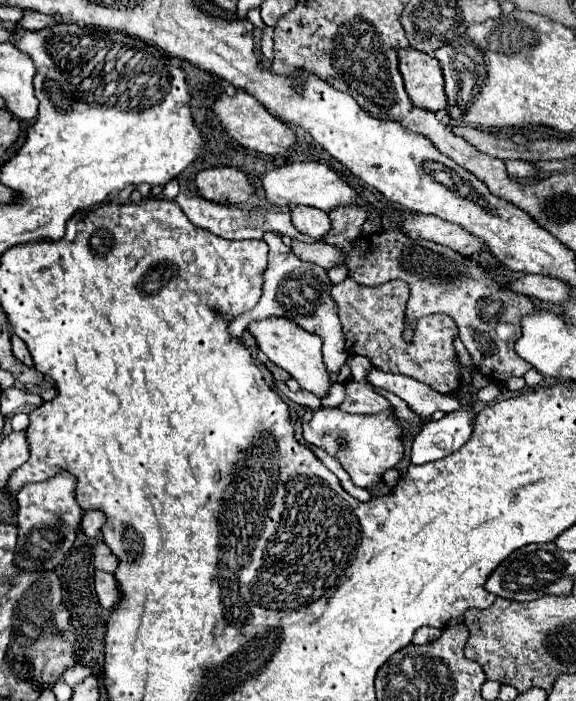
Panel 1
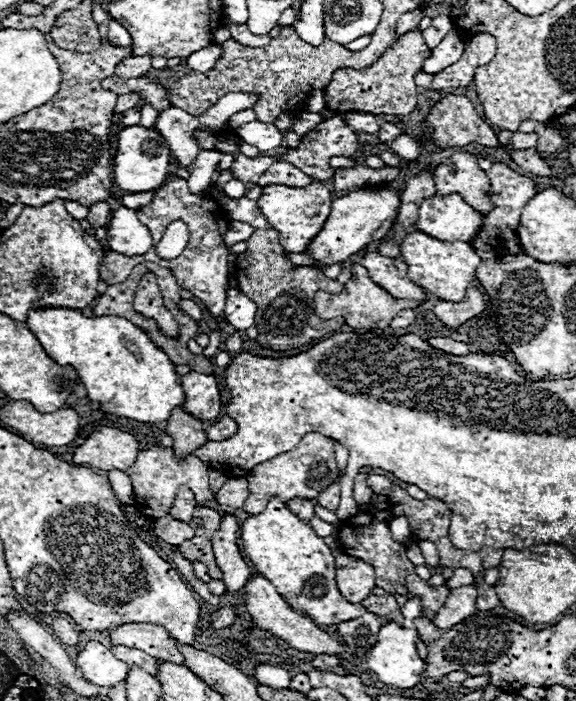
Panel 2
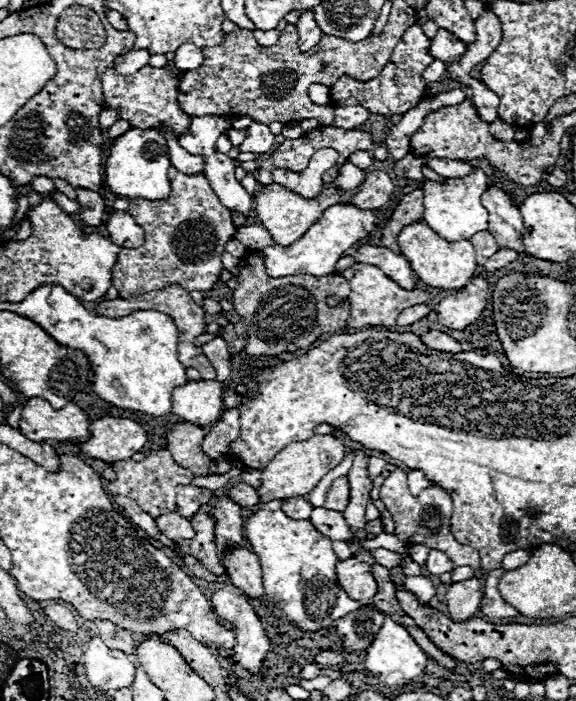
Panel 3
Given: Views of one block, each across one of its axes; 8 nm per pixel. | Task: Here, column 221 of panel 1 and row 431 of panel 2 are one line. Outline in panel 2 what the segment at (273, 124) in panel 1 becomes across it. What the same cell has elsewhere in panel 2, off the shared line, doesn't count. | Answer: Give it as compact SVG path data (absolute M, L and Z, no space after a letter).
M100 428L92 432L72 454L72 462L78 466L90 466L104 472L128 470L136 462L138 440L116 428Z

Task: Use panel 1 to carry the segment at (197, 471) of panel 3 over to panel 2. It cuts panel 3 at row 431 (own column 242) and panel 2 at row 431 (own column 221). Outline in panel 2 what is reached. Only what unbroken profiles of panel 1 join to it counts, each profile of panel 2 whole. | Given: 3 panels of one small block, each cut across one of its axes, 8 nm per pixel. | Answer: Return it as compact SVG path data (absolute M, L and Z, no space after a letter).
M182 406L172 410L172 416L168 418L166 432L174 438L172 446L174 446L174 452L178 456L192 454L198 446L208 442L202 422L198 418L190 416L188 412L184 412Z

